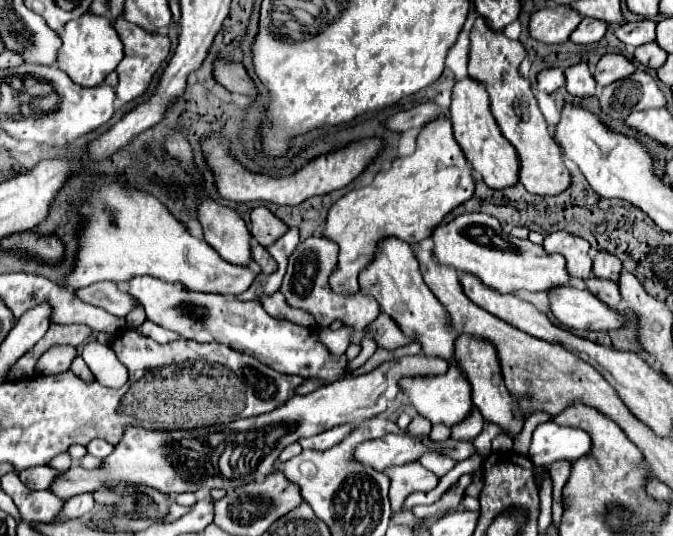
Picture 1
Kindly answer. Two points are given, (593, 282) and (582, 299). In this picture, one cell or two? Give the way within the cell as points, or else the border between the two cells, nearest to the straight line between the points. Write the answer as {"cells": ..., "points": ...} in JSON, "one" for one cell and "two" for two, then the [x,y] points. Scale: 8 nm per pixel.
{"cells":"two","points":[[588,289],[599,300],[608,304],[611,308],[617,309]]}

